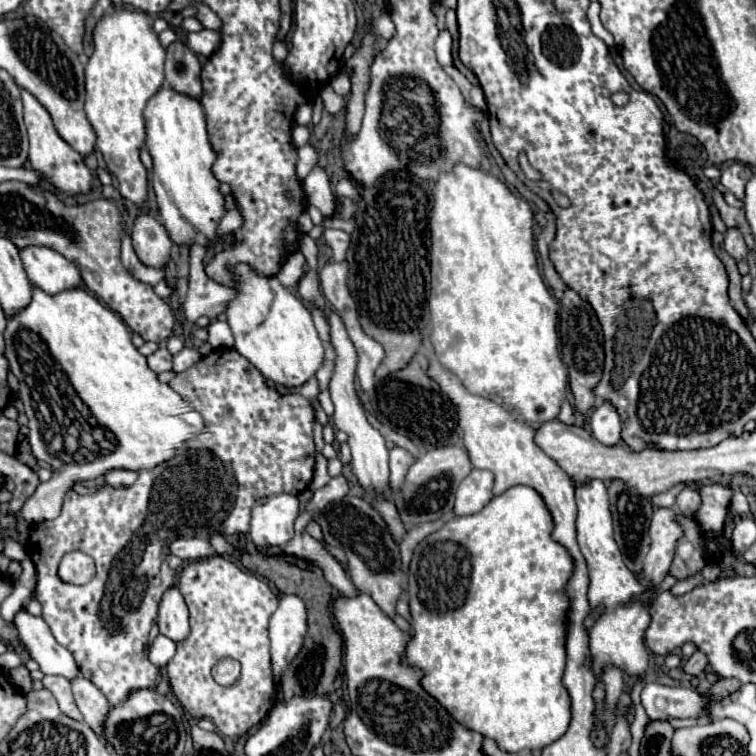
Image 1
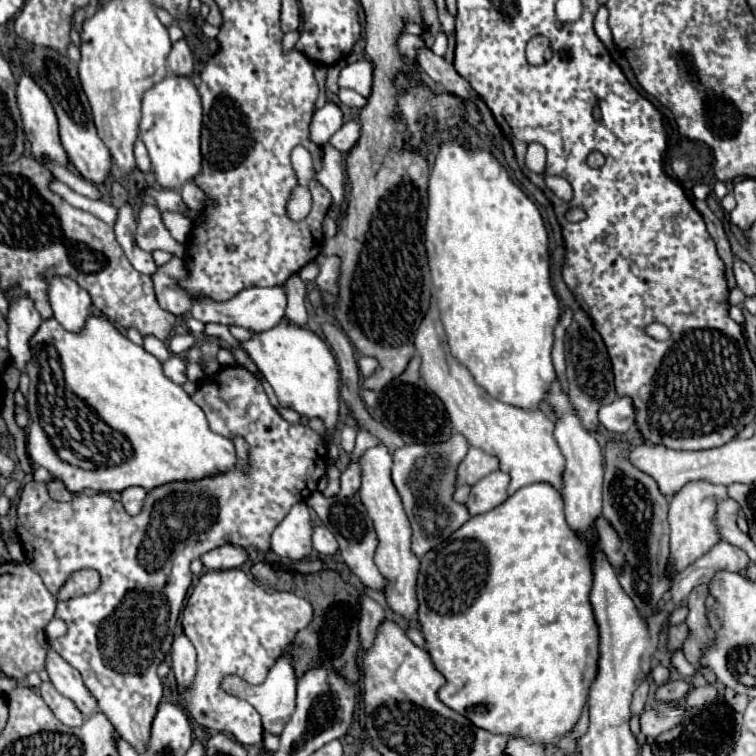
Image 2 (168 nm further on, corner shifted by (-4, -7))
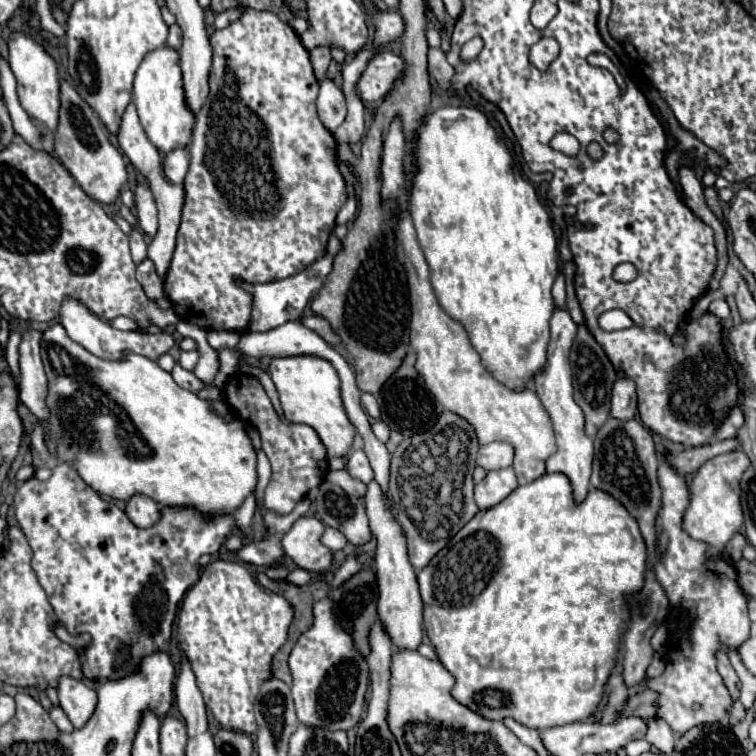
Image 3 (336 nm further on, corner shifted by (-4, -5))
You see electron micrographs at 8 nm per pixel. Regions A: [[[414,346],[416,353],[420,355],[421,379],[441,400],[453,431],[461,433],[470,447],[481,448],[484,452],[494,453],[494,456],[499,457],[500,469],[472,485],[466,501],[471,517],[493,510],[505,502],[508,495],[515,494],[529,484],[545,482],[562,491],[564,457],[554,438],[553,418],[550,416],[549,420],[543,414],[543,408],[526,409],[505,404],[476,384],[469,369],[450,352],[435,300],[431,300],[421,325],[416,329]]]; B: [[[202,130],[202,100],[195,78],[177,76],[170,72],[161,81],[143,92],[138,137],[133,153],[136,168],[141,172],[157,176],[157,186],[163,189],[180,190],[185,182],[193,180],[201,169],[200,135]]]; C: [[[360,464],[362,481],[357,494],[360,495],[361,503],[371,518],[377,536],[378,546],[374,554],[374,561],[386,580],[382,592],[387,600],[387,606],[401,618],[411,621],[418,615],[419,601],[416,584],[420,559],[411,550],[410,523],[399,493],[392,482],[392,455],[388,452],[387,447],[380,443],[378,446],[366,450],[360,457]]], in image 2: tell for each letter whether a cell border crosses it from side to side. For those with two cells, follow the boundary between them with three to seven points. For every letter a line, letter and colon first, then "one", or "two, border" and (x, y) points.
A: two, border (500, 469), (510, 478), (507, 487), (508, 494)
B: two, border (138, 137), (147, 150), (151, 164), (151, 173)
C: one

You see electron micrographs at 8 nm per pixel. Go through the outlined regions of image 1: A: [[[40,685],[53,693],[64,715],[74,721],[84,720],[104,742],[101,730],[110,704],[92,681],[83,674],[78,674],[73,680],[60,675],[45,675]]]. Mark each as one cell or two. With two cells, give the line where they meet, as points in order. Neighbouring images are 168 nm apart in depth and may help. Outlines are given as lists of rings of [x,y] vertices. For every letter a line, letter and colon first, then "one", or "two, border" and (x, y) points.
A: two, border (70, 680), (75, 704), (84, 719)

